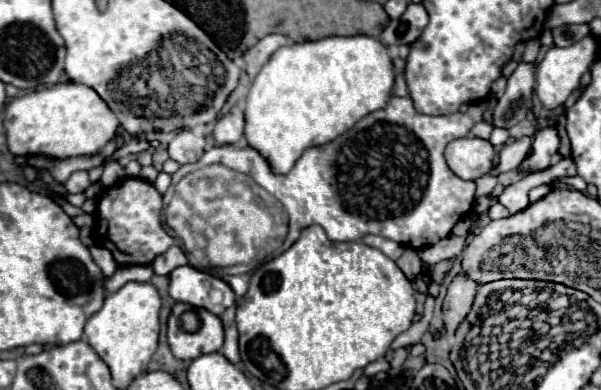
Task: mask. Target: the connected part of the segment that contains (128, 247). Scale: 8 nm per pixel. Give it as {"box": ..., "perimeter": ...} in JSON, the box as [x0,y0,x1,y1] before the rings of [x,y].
{"box":[95,179,175,265],"perimeter":[[[123,179],[105,189],[97,199],[95,241],[107,247],[119,265],[151,265],[175,239],[161,225],[161,195],[145,179]]]}

